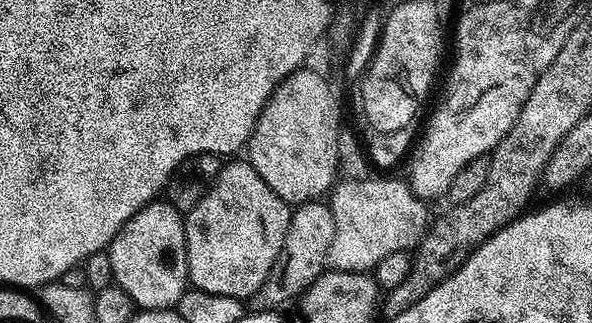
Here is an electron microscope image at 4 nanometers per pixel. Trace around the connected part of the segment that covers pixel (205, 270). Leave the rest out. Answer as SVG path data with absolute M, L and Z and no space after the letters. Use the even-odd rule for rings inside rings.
M230 160L223 165L214 183L206 189L206 195L202 197L200 204L196 204L196 208L192 208L185 215L186 263L188 264L188 282L193 289L203 290L204 292L216 292L216 296L232 296L233 298L248 300L258 291L260 284L264 284L264 276L268 276L272 264L276 264L276 260L280 256L280 248L284 244L284 236L288 232L292 210L286 201L280 196L276 196L276 192L272 192L272 188L268 188L268 184L264 184L264 180L260 180L260 172L256 172L256 168L252 168L252 164L248 160L242 160L242 162L234 161L238 160Z

